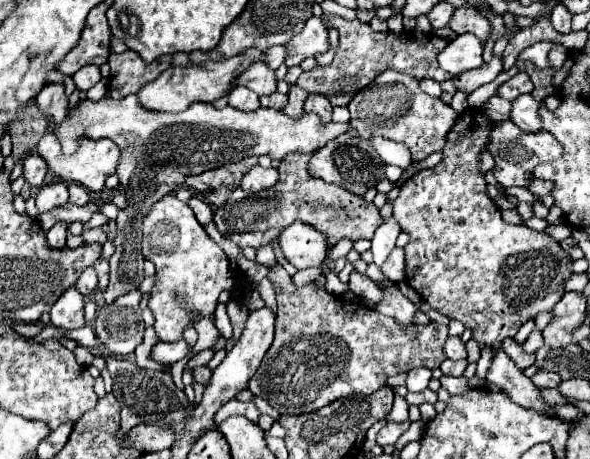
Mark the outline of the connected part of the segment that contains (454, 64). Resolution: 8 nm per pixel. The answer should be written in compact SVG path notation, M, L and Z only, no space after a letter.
M460 34L438 56L438 64L452 76L474 70L482 64L482 42L472 34Z

